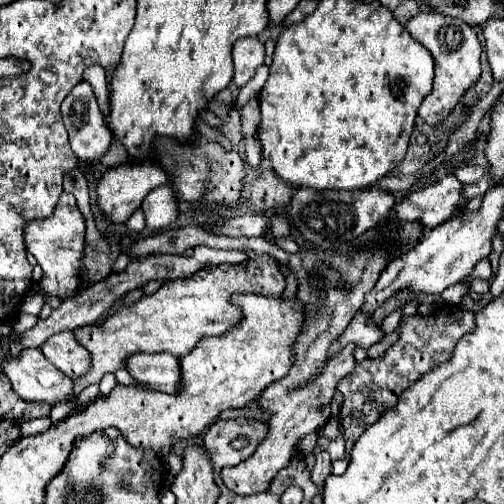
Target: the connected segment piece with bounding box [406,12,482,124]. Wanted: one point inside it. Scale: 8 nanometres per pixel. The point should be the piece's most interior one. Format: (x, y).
(456, 50)

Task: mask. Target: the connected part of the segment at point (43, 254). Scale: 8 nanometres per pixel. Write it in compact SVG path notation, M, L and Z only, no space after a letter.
M62 194L58 200L58 206L54 210L54 216L40 220L40 224L30 224L24 232L24 242L30 254L38 260L42 266L42 280L38 282L38 292L34 296L28 296L20 310L38 316L42 304L48 296L56 296L64 300L66 296L74 296L74 292L82 290L82 280L78 280L78 268L82 268L82 248L84 248L84 218L76 206L76 198L72 194Z

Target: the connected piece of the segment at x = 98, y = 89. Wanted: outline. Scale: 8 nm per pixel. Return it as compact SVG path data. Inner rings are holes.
M98 65L87 68L84 72L84 79L87 80L94 91L98 105L106 120L109 119L109 91L106 79L106 71Z

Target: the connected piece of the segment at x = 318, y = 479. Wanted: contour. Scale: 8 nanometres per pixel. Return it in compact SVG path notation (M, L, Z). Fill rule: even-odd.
M318 444L318 446L314 448L314 458L316 458L316 464L314 464L314 468L312 468L312 480L314 480L316 486L322 488L326 476L330 474L330 456L328 456L328 452Z

